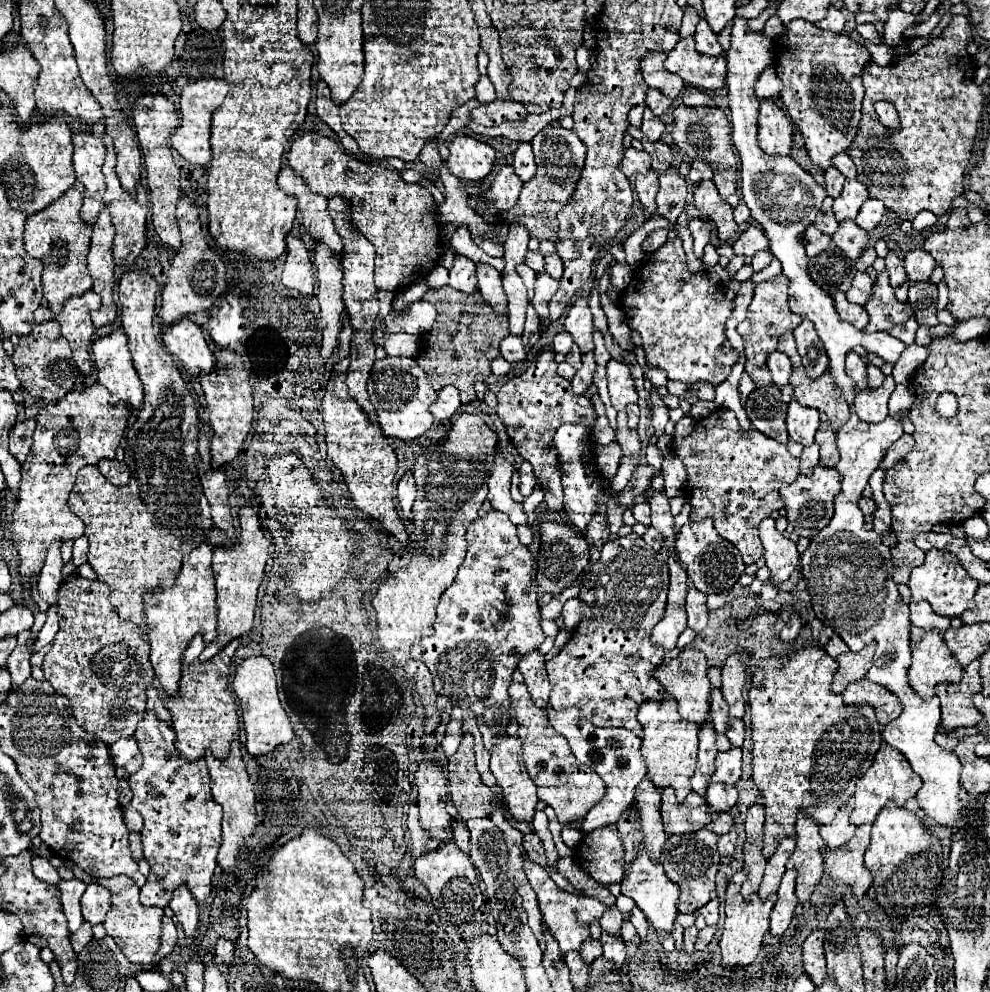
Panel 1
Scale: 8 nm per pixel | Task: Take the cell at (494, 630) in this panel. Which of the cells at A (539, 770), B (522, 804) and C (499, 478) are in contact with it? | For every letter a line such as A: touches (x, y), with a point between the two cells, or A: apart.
A: touches (508, 693)
B: touches (496, 740)
C: touches (505, 514)

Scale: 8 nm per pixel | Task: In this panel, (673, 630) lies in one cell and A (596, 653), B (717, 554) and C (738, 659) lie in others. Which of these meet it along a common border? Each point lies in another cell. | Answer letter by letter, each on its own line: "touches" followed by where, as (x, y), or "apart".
A: touches (664, 607)
B: touches (684, 567)
C: apart

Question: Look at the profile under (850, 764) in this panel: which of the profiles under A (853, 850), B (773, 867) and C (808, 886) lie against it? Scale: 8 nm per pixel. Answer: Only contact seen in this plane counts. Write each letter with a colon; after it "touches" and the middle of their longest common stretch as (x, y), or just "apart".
A: apart
B: touches (779, 844)
C: touches (804, 815)

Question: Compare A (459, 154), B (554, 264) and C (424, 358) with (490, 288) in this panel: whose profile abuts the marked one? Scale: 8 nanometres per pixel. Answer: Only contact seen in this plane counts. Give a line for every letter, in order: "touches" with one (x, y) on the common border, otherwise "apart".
A: apart
B: apart
C: touches (490, 305)

